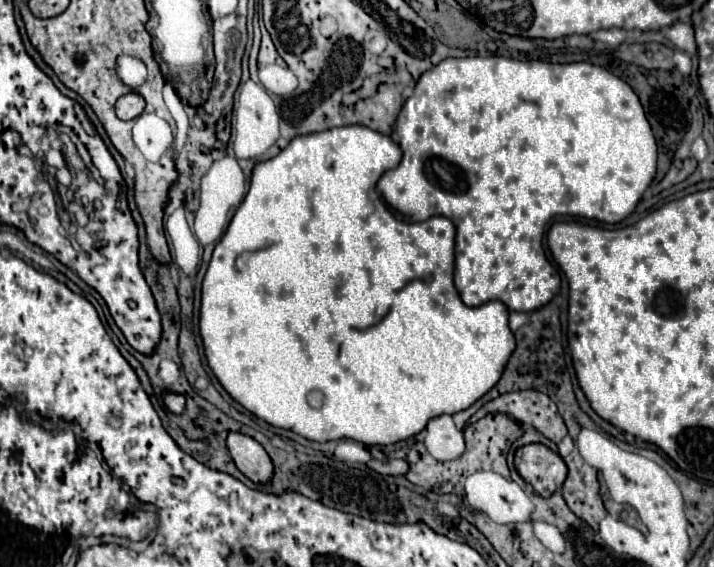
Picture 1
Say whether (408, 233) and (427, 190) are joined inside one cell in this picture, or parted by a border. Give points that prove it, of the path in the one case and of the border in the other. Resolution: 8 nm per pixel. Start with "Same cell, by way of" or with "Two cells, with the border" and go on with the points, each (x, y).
Two cells, with the border (402, 218), (409, 221), (409, 223), (416, 223), (429, 220), (434, 216), (445, 216), (454, 223), (456, 229), (454, 284), (459, 295)

